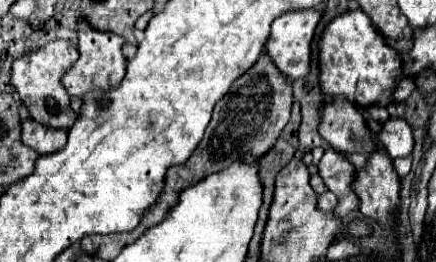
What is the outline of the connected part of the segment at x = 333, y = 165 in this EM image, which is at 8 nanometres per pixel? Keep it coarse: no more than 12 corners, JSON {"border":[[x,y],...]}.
{"border":[[327,149],[317,167],[339,203],[335,217],[359,205],[351,189],[355,167],[335,149]]}

